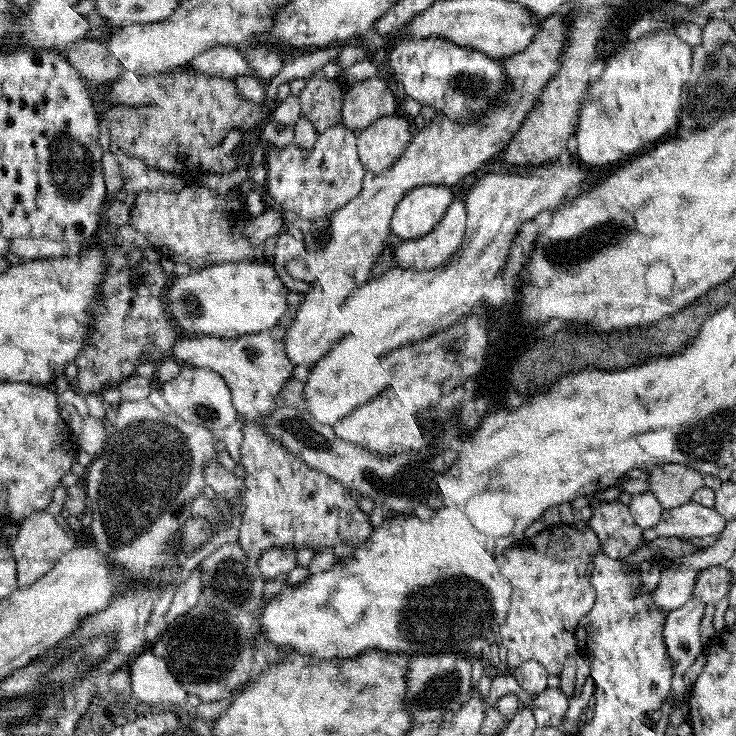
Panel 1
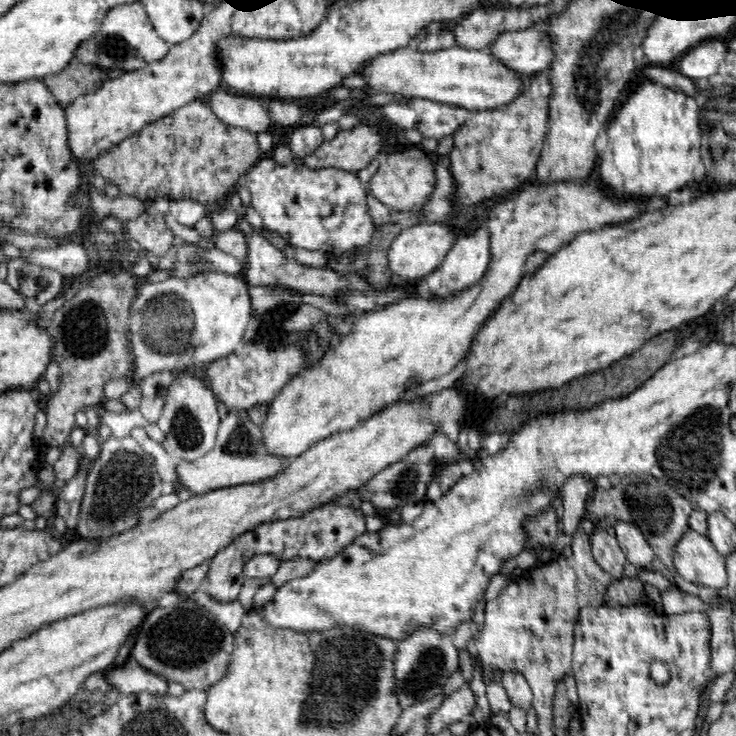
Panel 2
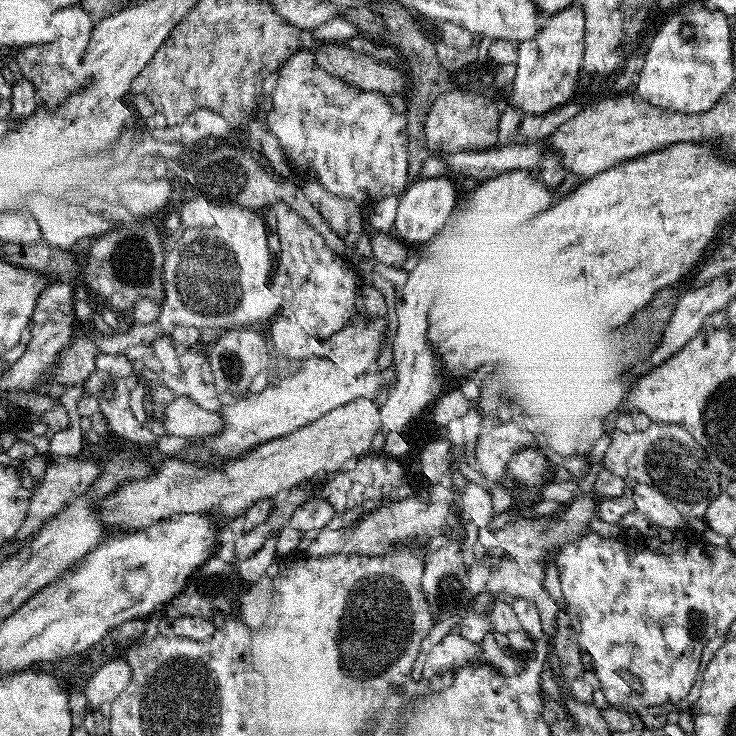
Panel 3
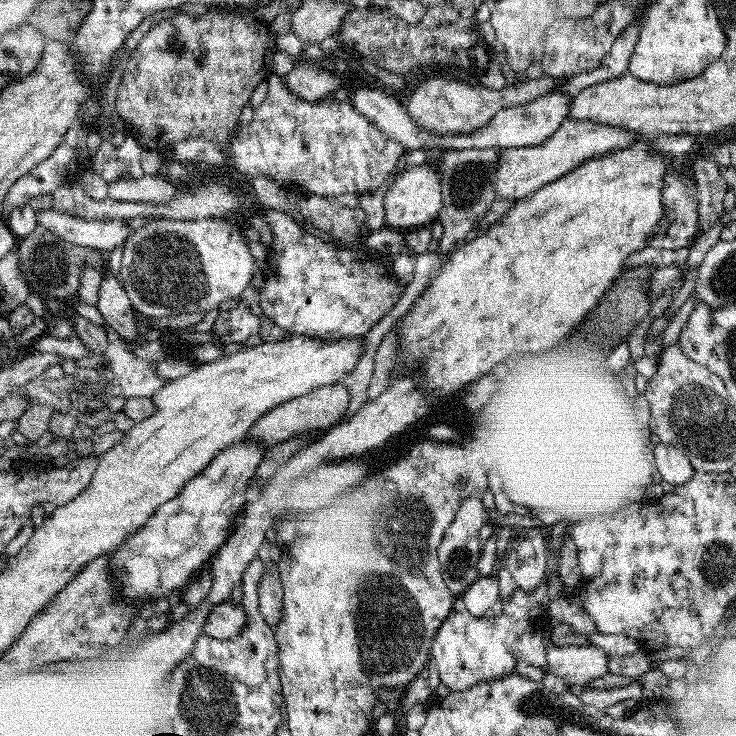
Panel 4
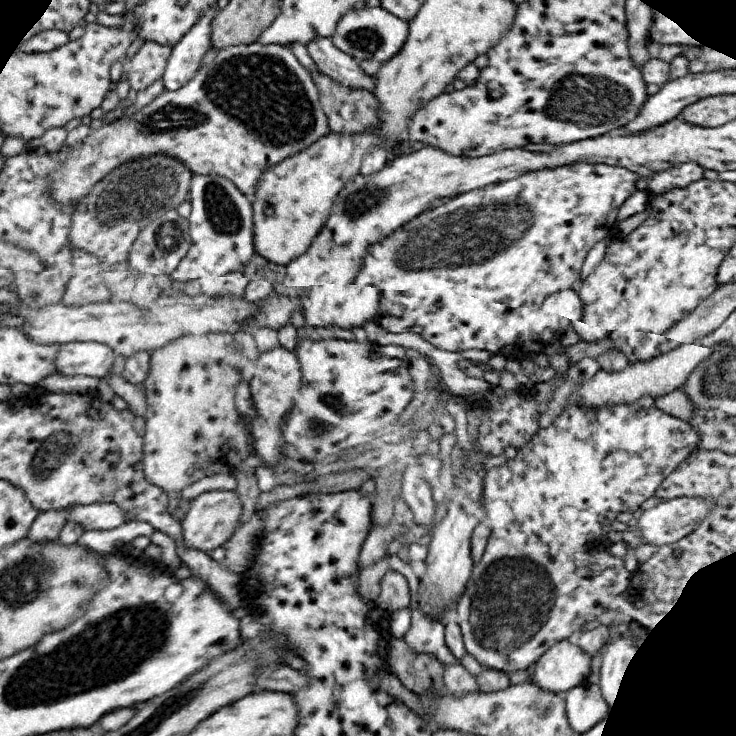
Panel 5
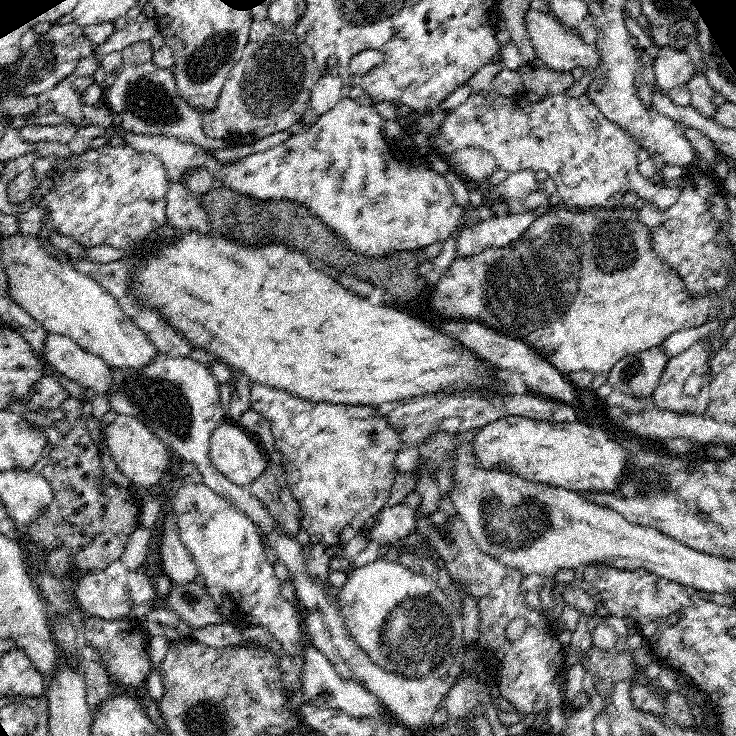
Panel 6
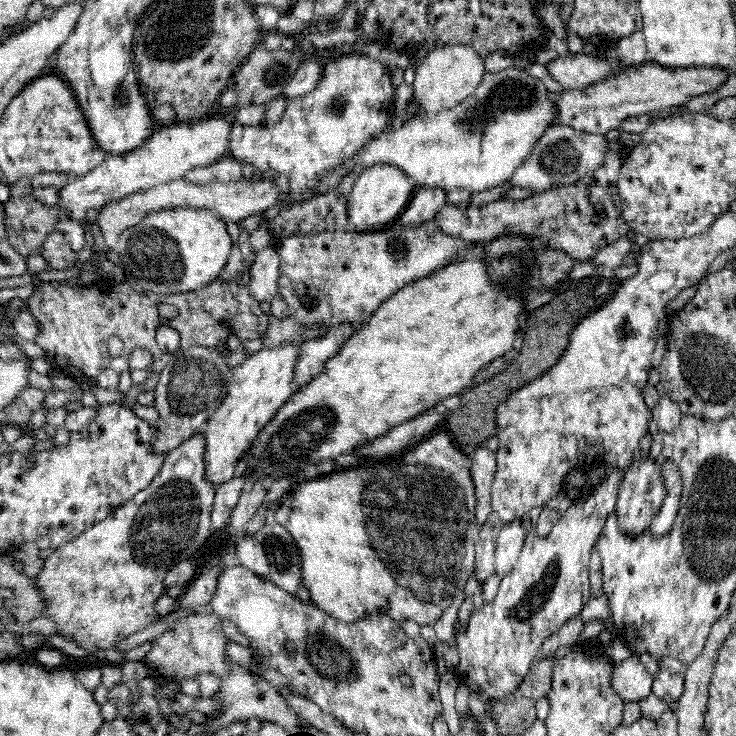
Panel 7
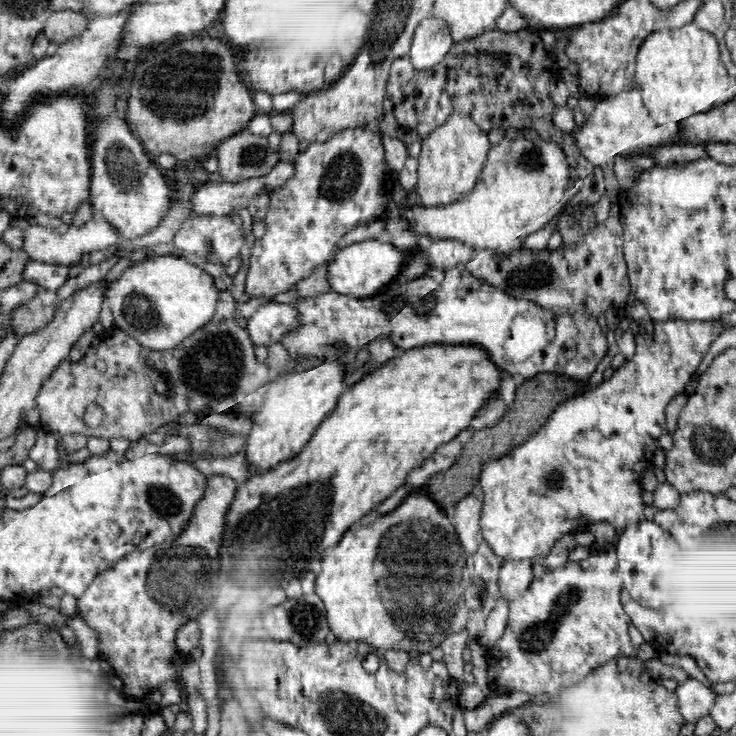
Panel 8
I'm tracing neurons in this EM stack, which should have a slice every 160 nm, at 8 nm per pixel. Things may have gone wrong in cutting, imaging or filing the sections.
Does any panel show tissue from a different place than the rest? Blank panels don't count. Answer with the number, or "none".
5

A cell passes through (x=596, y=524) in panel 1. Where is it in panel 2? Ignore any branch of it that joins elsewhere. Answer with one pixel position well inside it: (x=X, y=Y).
(x=607, y=551)

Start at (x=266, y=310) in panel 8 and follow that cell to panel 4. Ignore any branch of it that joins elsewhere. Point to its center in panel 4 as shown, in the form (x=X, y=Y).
(x=234, y=326)

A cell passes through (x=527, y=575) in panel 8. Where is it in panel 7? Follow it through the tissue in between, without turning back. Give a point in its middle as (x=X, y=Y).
(x=510, y=542)

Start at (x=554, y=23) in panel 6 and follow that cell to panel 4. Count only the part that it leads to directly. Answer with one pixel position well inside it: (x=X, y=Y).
(x=582, y=666)

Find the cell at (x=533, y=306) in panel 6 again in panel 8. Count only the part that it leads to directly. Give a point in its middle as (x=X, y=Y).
(x=397, y=585)

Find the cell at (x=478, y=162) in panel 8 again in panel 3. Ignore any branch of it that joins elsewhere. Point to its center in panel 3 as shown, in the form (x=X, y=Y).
(x=458, y=121)

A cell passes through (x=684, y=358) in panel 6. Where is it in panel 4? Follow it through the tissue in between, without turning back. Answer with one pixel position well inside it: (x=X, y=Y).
(x=226, y=620)

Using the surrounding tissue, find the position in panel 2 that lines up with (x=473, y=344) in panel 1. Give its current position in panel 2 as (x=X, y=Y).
(x=471, y=380)

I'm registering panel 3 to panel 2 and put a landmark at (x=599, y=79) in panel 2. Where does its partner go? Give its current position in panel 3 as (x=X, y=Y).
(x=637, y=8)

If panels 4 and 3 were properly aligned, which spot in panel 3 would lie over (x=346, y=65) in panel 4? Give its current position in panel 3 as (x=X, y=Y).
(x=379, y=62)

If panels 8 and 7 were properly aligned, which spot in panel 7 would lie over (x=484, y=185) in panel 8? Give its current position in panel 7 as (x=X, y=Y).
(x=488, y=105)

